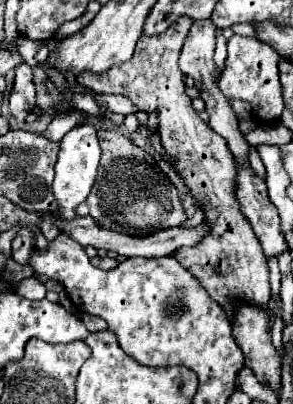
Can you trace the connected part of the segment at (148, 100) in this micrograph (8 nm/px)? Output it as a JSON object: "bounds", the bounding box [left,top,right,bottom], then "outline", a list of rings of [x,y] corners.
{"bounds":[76,19,268,319],"outline":[[[180,19],[178,23],[174,23],[174,27],[160,35],[142,35],[130,61],[118,67],[110,67],[110,71],[104,73],[82,71],[80,75],[76,75],[76,81],[96,93],[126,95],[140,111],[146,111],[148,115],[154,111],[158,113],[158,133],[162,145],[172,155],[174,169],[186,181],[186,187],[190,189],[190,195],[196,199],[196,203],[204,207],[206,221],[210,223],[210,235],[206,235],[206,239],[202,239],[198,247],[184,247],[174,257],[182,263],[182,267],[198,277],[210,297],[218,301],[224,307],[228,319],[232,319],[234,299],[244,299],[262,309],[268,307],[268,265],[258,237],[254,235],[248,219],[242,215],[238,201],[234,199],[236,163],[226,145],[226,139],[214,133],[208,123],[198,117],[198,113],[192,109],[190,97],[186,95],[178,57],[190,25],[190,19]]]}

